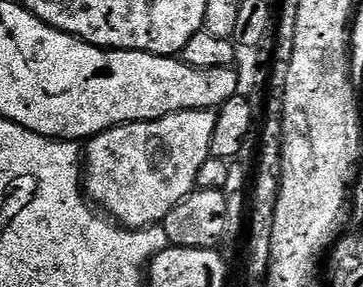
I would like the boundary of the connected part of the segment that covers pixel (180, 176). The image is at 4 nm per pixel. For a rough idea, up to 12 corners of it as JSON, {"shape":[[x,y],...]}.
{"shape":[[175,111],[87,140],[82,186],[143,229],[197,190],[216,111]]}

